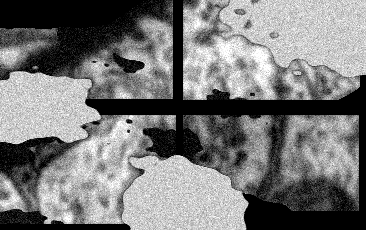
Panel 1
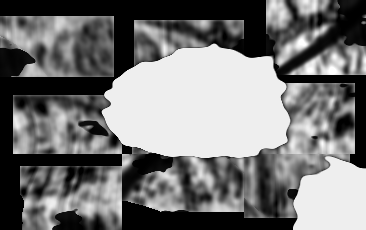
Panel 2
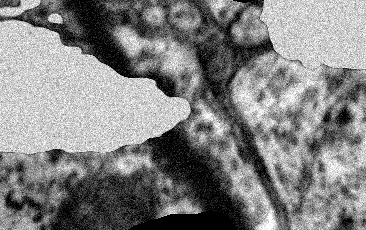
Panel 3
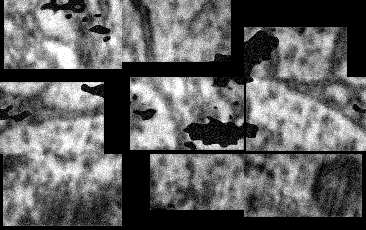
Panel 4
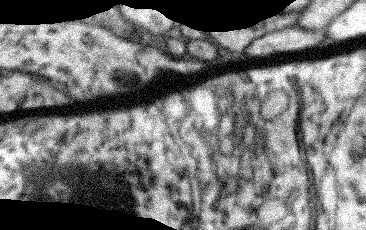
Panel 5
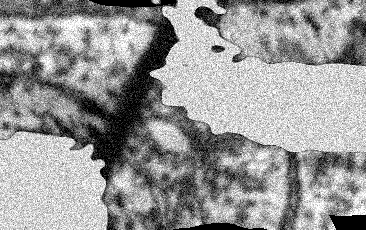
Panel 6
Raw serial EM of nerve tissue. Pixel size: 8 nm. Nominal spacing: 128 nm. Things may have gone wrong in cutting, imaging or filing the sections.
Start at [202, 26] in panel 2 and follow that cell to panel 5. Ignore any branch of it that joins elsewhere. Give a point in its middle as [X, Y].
[202, 49]

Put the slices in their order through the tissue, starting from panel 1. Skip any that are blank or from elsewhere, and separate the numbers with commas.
1, 4, 6, 5, 3, 2

